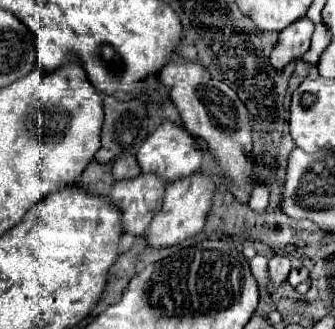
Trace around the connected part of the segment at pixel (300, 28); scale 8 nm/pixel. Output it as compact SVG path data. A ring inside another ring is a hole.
M302 17L298 19L296 23L292 23L290 27L286 27L282 33L280 33L280 39L278 39L278 45L274 47L272 55L270 55L270 61L276 69L282 69L286 67L292 59L298 59L302 57L308 47L310 47L310 37L312 37L312 31L314 31L314 25L308 17Z

